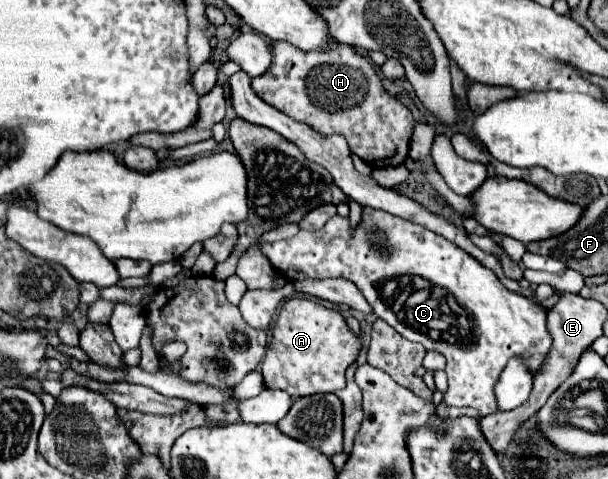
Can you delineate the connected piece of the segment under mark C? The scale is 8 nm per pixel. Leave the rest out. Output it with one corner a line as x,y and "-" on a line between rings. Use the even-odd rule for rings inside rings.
363,208
359,224
353,228
349,216
343,218
335,214
319,230
299,230
293,238
263,242
259,244
263,256
269,258
271,266
287,282
299,282
303,278
347,278
351,280
373,306
373,312
393,326
403,338
423,344
427,350
437,350
447,358
445,374
449,380
449,390
443,400
449,406
473,406
487,416
497,412
495,404
495,384
511,356
527,356
527,364
537,372
549,352
551,334
545,326
545,310
523,300
519,294
509,292
499,284
499,278
479,264
471,254
453,244
451,240
421,228
399,216
377,208
-
373,232
385,238
385,244
375,248

